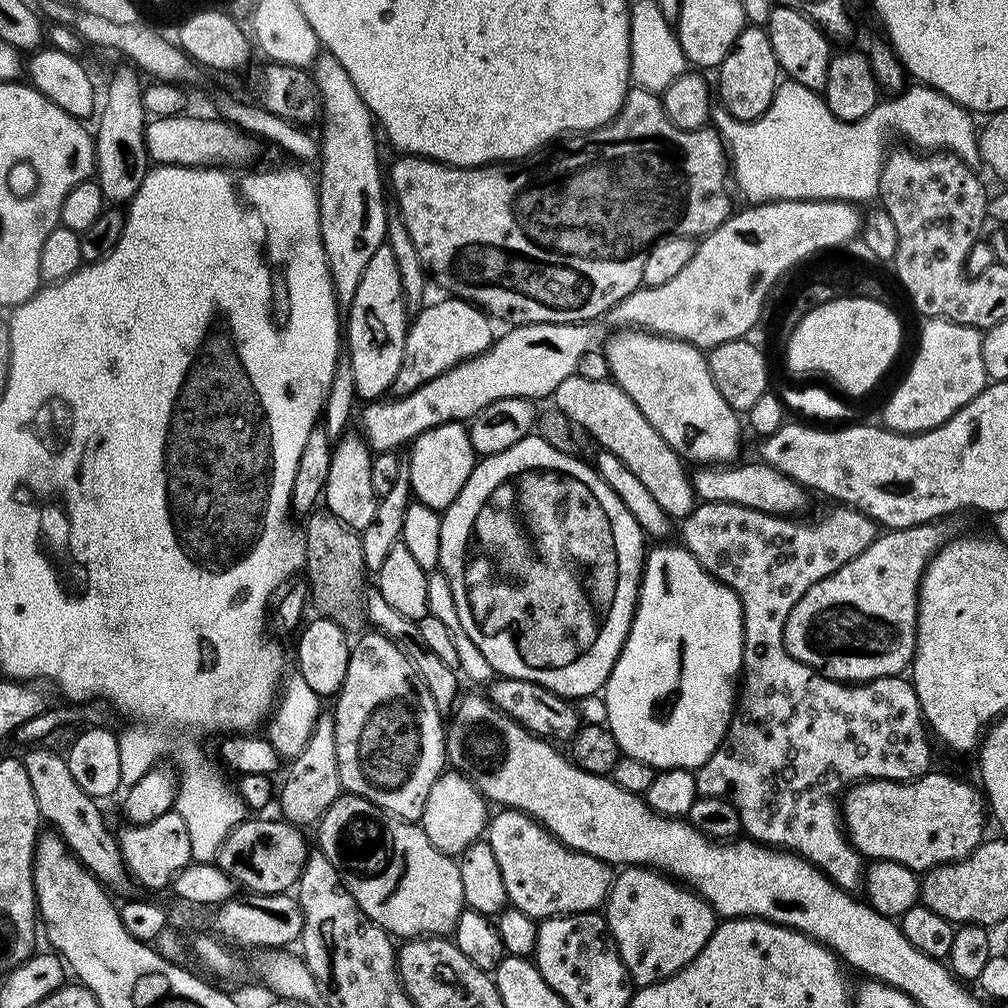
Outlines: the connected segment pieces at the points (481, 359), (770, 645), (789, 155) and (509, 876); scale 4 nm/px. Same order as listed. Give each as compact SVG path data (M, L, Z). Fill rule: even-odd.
M585 322L582 324L517 324L507 329L508 333L505 336L497 335L491 346L485 350L485 352L479 352L474 358L469 360L463 360L462 363L454 365L450 370L446 370L446 374L438 374L438 378L434 378L430 382L426 382L426 386L422 386L418 390L414 390L408 396L402 396L399 398L388 398L383 402L368 402L363 405L364 413L360 416L360 424L364 427L362 431L363 439L367 441L367 445L373 453L379 454L379 452L388 452L391 448L400 448L403 446L411 445L412 441L416 437L420 436L426 430L430 430L434 426L442 426L443 424L455 424L457 422L468 422L473 417L476 417L480 411L490 406L492 402L498 402L499 399L514 398L520 396L522 399L535 401L536 396L548 396L551 397L556 391L556 387L562 382L566 382L566 378L573 375L577 371L576 368L580 364L580 359L591 350L596 344L596 327L597 325L592 322Z
M726 502L697 503L692 511L683 517L683 547L687 548L689 554L715 580L721 580L723 584L732 589L732 593L740 599L744 615L744 667L732 721L728 723L728 733L724 736L724 743L714 750L714 754L701 768L695 769L696 790L701 796L717 796L730 801L734 810L738 810L741 829L757 844L767 844L770 848L794 852L803 860L809 860L814 867L823 870L839 888L856 890L856 887L858 889L861 887L862 881L865 879L866 860L848 839L847 831L842 823L842 804L838 797L845 786L851 786L857 782L915 780L916 777L925 775L933 767L932 748L928 745L930 736L926 731L924 718L920 714L918 694L912 688L911 679L905 678L903 675L895 675L880 677L877 680L853 686L847 682L832 680L829 676L820 675L810 666L798 662L784 649L784 619L790 614L790 610L794 610L794 606L800 601L802 594L806 594L806 590L810 590L810 586L822 582L822 578L834 574L846 562L858 558L858 554L862 554L862 550L866 550L866 546L872 543L878 535L875 523L871 524L869 528L812 528L807 522L795 524L794 521L795 519L786 516L774 516L770 512L759 512L753 508L743 508L741 504L727 504Z
M794 79L781 82L776 87L776 93L770 106L757 120L739 120L726 111L717 111L714 116L714 127L726 145L735 187L736 184L740 187L741 194L748 199L745 201L752 204L763 204L774 200L813 199L812 180L818 187L825 188L828 191L825 193L828 194L835 193L832 192L835 188L849 183L849 194L847 193L847 195L850 197L851 203L860 206L863 205L863 200L875 201L880 195L880 171L884 169L886 155L884 143L888 140L888 132L897 132L898 135L905 136L909 140L905 140L909 145L920 150L953 152L955 156L962 158L962 162L966 162L966 166L979 169L982 164L980 142L978 124L972 121L975 120L973 113L961 104L953 102L950 97L939 92L937 88L927 87L920 82L913 83L911 86L905 87L899 94L893 95L891 97L893 100L881 99L870 110L868 116L862 117L858 121L840 121L828 109L827 102L819 91L808 89Z
M504 808L497 812L500 813L498 813L497 816L495 813L488 821L486 839L490 850L494 850L494 859L498 862L498 870L502 870L502 883L506 886L506 894L508 895L508 902L511 907L522 910L522 914L526 914L532 917L533 920L539 922L547 920L549 916L566 916L578 912L595 912L607 901L608 891L612 888L612 881L614 879L613 869L609 867L609 865L598 858L594 858L590 854L582 854L572 848L567 848L558 837L553 836L552 833L545 830L537 820L533 820L531 816L527 816L524 812L514 808Z

